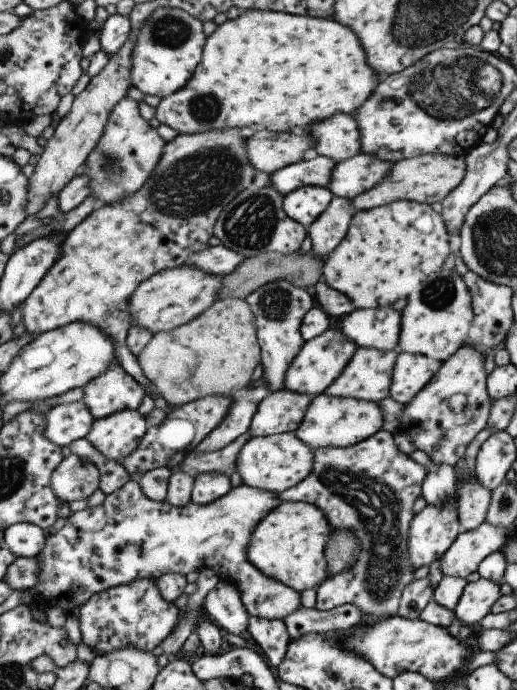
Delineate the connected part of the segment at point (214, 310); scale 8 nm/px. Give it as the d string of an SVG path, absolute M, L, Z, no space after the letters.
M219 298L191 322L155 333L138 356L146 378L161 392L169 407L183 407L209 396L237 396L243 392L262 362L256 313L244 298Z

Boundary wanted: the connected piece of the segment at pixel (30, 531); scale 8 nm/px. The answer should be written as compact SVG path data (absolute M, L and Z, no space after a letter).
M17 523L4 531L3 546L17 557L39 557L48 543L49 533L33 523Z

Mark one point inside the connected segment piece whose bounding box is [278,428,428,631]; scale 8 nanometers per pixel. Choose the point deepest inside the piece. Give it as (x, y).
(368, 489)

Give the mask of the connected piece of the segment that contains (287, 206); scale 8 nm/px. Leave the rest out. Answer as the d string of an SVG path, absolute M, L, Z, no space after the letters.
M319 185L302 186L284 196L284 209L291 218L309 228L324 214L333 197L330 188Z

